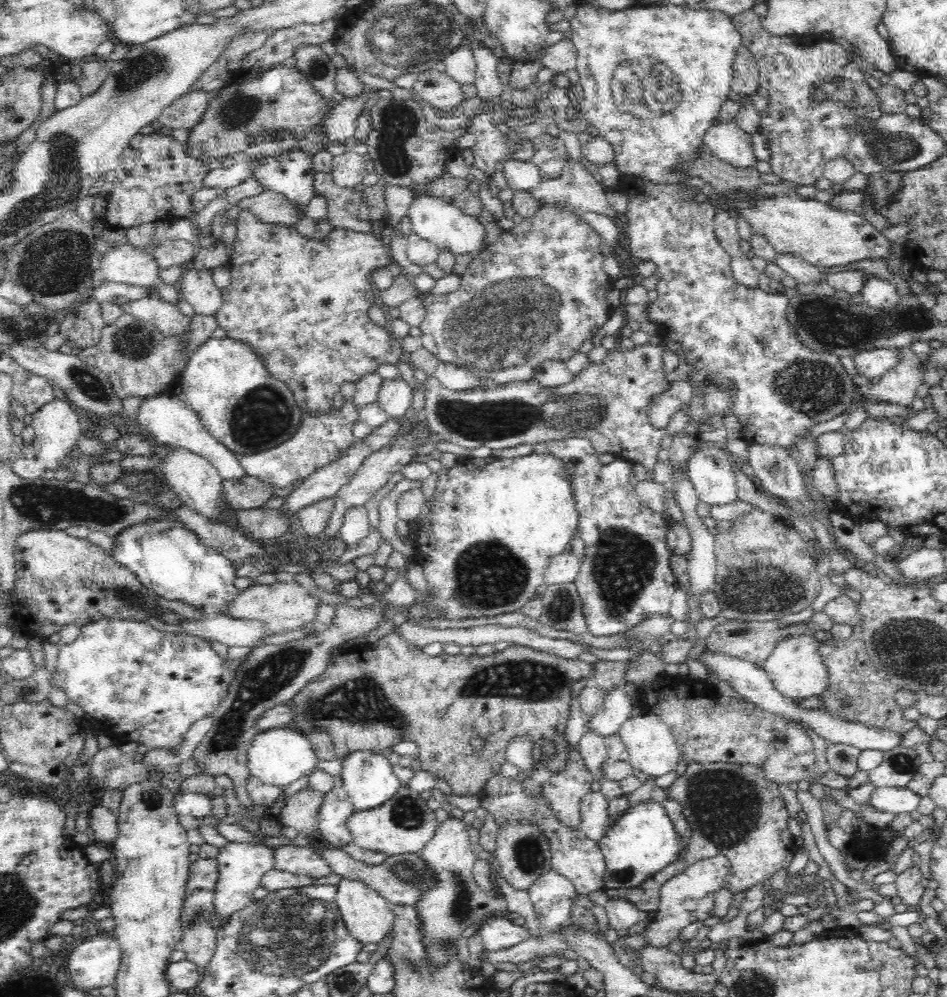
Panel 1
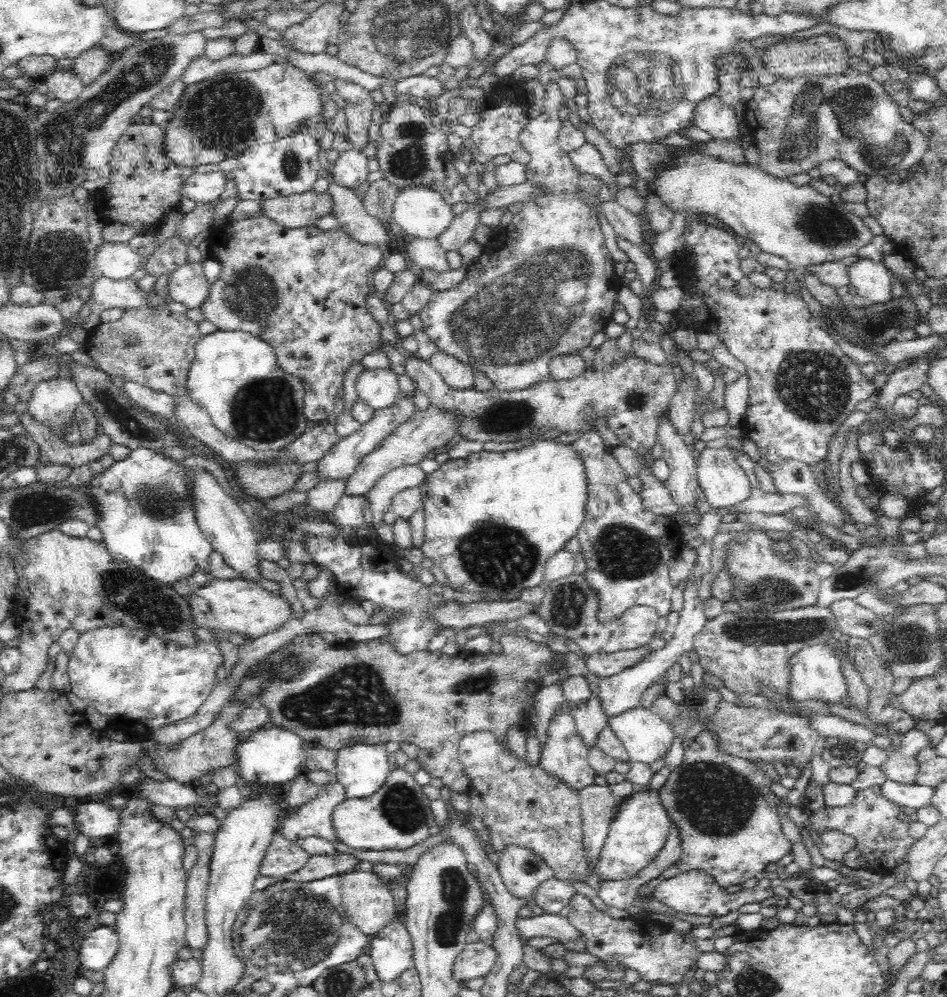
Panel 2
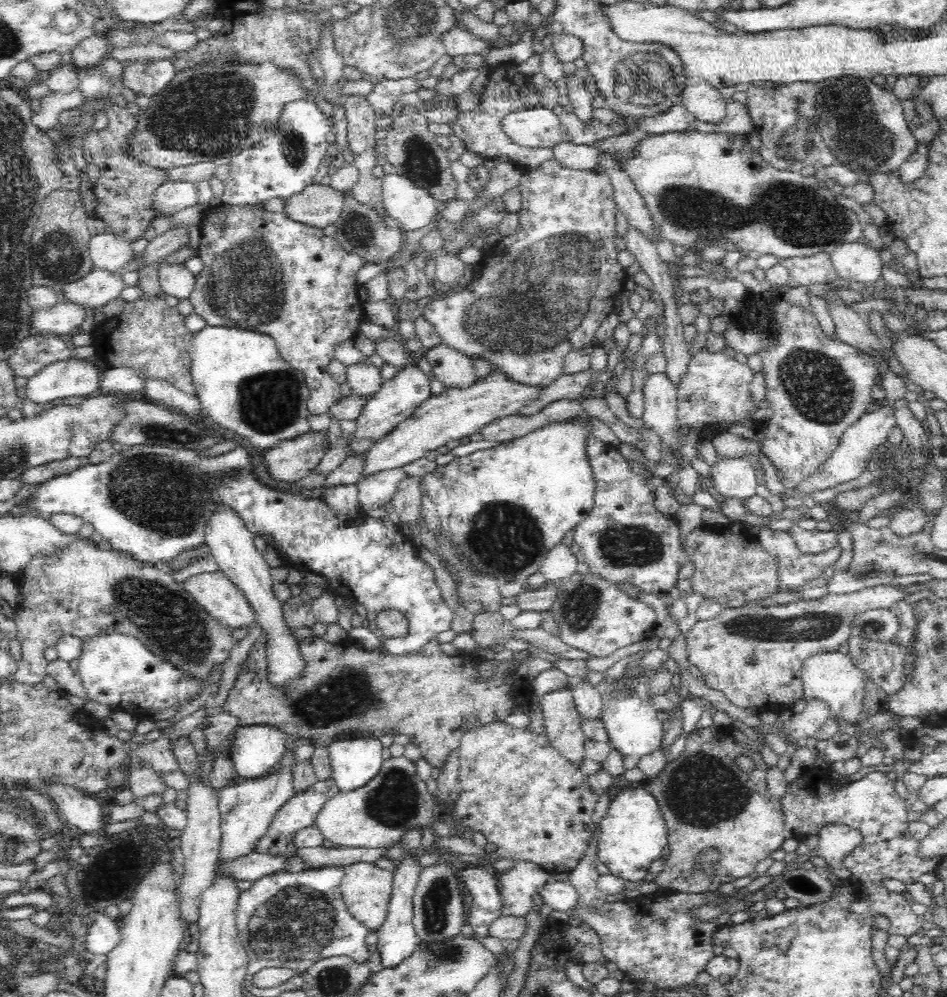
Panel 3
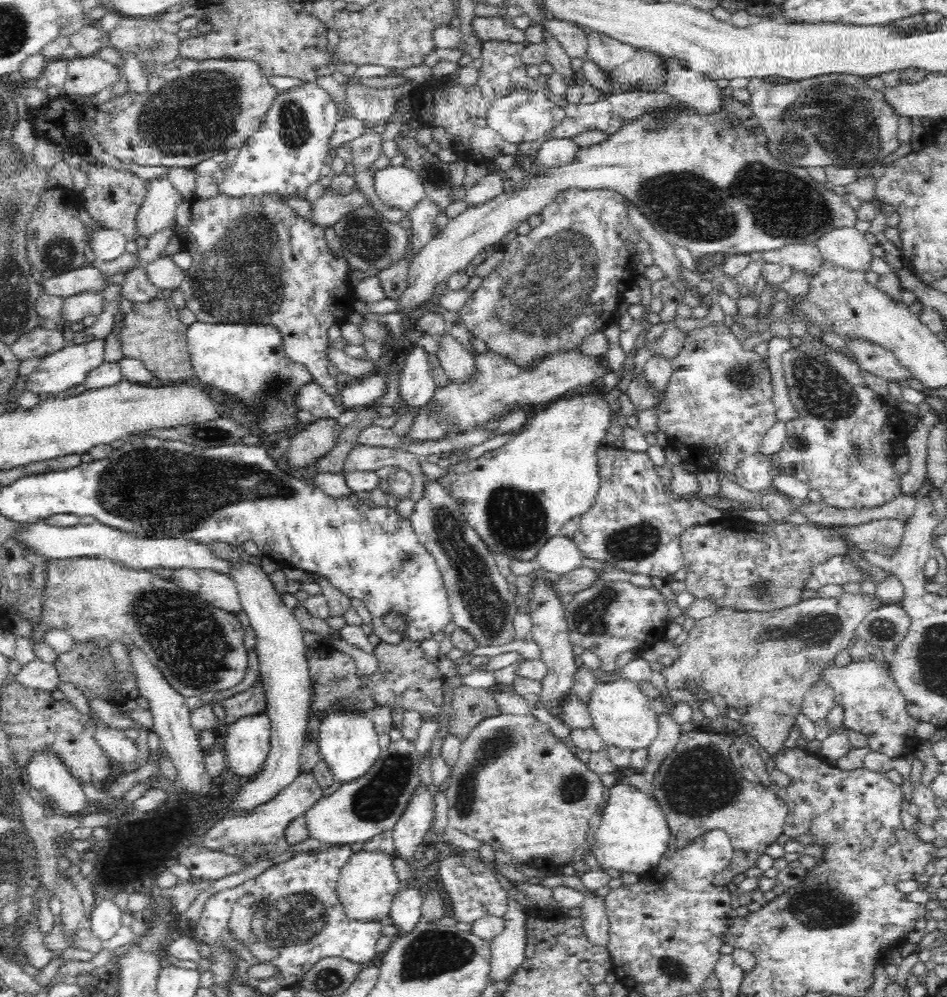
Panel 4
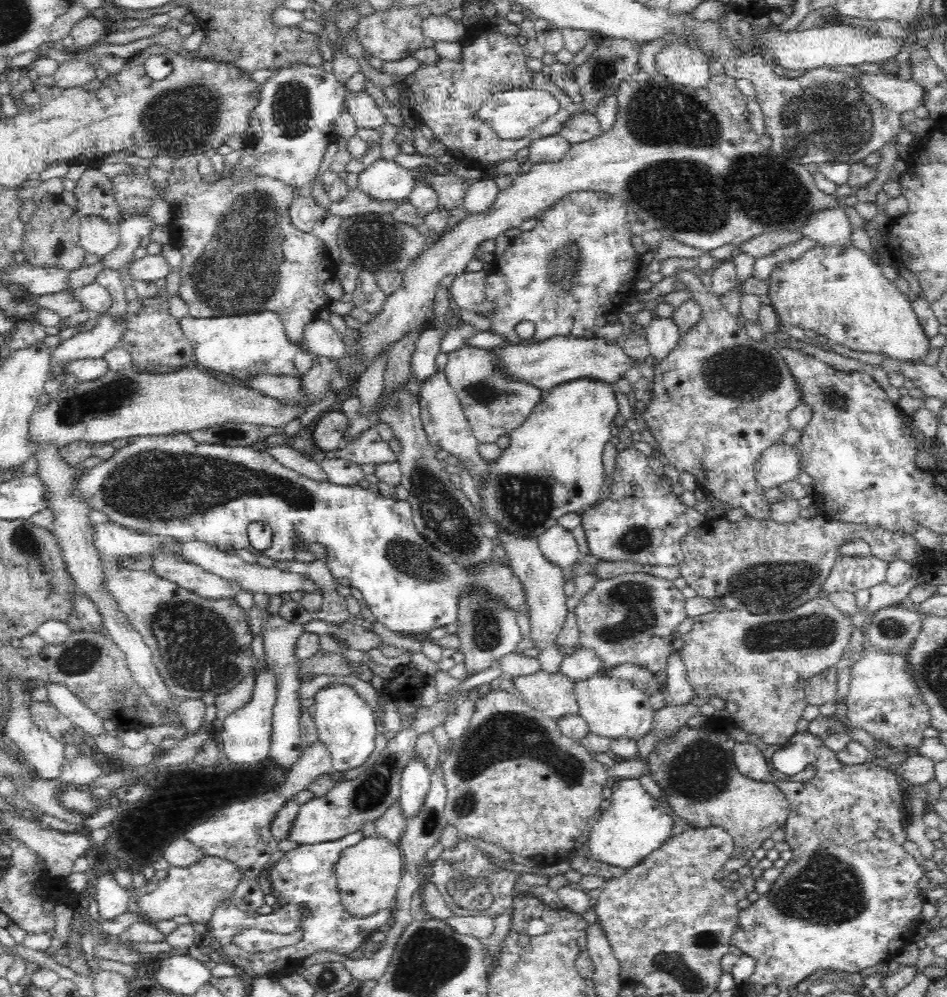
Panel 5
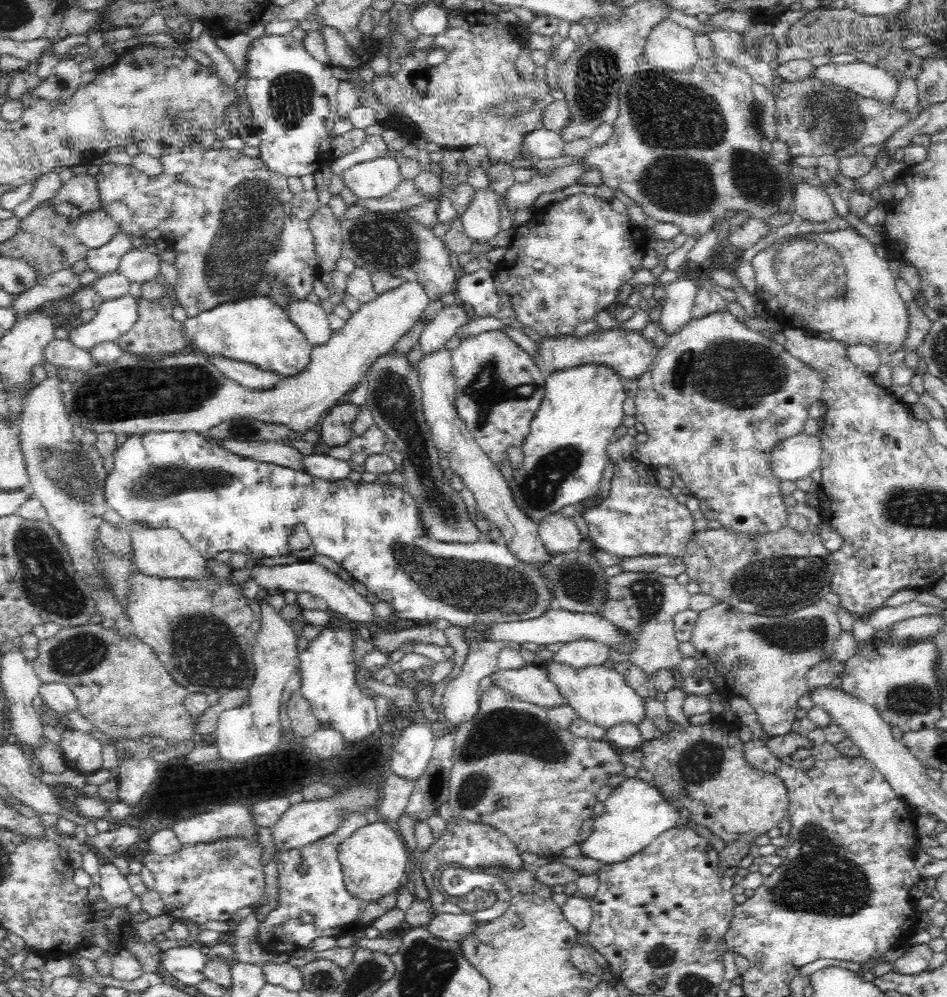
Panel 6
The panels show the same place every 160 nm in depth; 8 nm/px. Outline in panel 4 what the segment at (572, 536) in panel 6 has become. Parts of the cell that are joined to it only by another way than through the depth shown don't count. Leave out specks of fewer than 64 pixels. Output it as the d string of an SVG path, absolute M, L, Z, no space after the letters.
M561 533L548 540L536 555L542 570L558 576L582 567L582 553L576 543Z

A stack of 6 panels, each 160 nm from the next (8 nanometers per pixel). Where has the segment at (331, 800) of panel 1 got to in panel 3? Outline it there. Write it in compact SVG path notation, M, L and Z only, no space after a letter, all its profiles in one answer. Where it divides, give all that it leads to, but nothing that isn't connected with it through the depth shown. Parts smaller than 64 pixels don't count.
M330 778L326 780L317 780L314 786L308 788L307 792L295 796L276 814L275 820L272 820L268 833L261 840L257 847L258 852L266 854L284 854L285 856L295 855L297 847L295 846L296 836L304 830L316 827L318 816L324 809L326 802L331 800L336 794L341 793L337 784Z

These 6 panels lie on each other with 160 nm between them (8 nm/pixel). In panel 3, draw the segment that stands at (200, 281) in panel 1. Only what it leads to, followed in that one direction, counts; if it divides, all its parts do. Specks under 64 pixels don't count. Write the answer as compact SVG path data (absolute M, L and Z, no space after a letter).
M162 261L158 278L161 295L168 294L180 300L188 300L196 288L196 275L190 272L185 265Z

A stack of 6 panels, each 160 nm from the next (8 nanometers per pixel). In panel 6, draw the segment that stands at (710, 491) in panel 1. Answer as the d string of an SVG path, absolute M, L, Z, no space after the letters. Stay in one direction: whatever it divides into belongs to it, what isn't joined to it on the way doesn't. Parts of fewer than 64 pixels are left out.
M798 433L782 440L770 452L770 473L780 482L806 478L820 466L821 448L816 436Z

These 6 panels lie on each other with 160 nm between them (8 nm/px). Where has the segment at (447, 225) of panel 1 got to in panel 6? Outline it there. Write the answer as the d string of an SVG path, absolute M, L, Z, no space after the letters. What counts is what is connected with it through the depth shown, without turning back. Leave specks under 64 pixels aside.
M384 155L361 162L342 174L345 186L360 198L380 199L392 194L402 184L400 166L396 159Z

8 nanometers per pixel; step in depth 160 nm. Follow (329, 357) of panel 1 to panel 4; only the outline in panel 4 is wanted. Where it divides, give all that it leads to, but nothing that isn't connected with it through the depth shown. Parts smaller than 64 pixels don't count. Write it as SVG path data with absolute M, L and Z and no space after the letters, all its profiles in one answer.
M221 193L207 200L196 197L196 199L191 202L190 210L192 218L187 225L187 234L185 237L182 237L184 248L191 254L193 260L190 268L185 271L184 280L182 280L182 284L180 284L180 289L182 290L188 310L194 313L197 322L209 324L254 324L270 326L276 329L282 336L286 357L288 357L292 363L303 365L306 371L312 376L313 383L320 386L320 389L323 389L326 394L332 397L339 397L343 386L339 384L334 376L328 373L329 349L332 348L331 344L333 343L330 341L330 336L328 336L328 330L330 330L332 326L344 325L349 321L350 315L355 312L353 306L357 297L355 296L354 286L350 283L351 268L348 266L348 259L346 259L344 255L338 256L336 252L332 252L332 250L328 248L328 244L324 239L324 236L326 236L324 233L325 228L315 226L310 221L304 219L302 215L294 213L293 208L281 202L282 197L280 194L272 194L270 196L246 196L246 198L236 199Z

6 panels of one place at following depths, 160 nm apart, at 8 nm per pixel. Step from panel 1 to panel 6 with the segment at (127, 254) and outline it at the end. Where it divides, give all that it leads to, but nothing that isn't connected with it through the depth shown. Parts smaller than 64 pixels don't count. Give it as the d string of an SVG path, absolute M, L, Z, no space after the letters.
M103 209L85 213L76 221L74 228L77 239L88 249L102 247L119 231L114 222Z

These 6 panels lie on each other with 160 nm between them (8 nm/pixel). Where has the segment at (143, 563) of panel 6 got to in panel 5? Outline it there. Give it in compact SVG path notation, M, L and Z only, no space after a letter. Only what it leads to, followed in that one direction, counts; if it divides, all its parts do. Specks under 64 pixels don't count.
M160 552L152 558L152 572L212 601L234 599L243 589L239 582L220 578L195 564L169 556L167 552Z

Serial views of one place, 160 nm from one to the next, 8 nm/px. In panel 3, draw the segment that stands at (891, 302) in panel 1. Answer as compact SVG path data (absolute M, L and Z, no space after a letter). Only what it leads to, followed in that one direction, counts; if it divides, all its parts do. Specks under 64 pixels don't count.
M865 243L842 244L830 257L841 278L847 282L862 282L868 287L874 286L874 282L880 280L880 254L877 250L868 248Z

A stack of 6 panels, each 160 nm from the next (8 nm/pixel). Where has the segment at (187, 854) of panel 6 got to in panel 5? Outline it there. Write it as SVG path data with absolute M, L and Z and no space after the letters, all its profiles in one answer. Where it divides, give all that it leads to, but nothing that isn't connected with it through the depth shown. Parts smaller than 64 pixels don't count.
M207 856L207 860L191 868L168 866L168 876L158 884L153 893L140 892L137 909L146 912L151 922L174 920L176 916L187 915L195 923L207 924L214 905L220 899L230 899L234 889L240 884L240 871L223 859Z

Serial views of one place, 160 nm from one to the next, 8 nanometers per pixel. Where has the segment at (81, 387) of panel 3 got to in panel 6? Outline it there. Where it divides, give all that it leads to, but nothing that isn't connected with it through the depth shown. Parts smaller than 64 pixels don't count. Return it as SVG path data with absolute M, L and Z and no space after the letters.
M130 293L116 300L103 302L97 310L91 322L69 331L67 340L72 347L92 351L100 344L117 343L137 322L136 297Z

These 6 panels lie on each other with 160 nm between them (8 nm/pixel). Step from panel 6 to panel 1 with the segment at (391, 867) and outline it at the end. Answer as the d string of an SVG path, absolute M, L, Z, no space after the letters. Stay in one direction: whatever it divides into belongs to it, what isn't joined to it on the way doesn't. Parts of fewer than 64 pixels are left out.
M342 879L340 884L337 885L335 901L348 933L350 933L352 939L362 944L364 949L375 948L378 942L382 942L391 932L394 915L390 902L380 896L379 892L371 887L366 887L366 884Z

